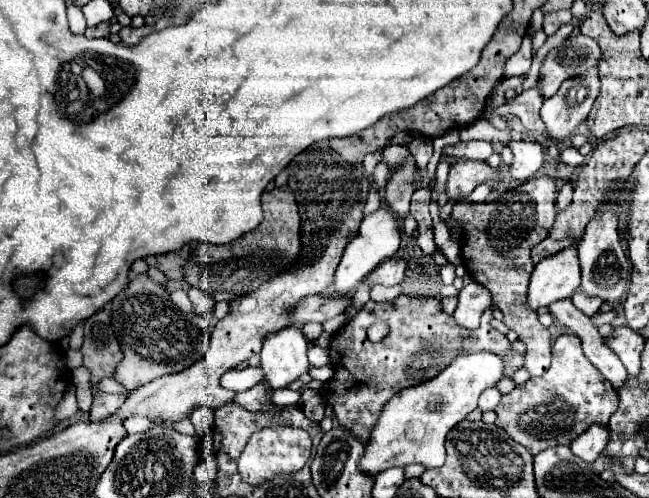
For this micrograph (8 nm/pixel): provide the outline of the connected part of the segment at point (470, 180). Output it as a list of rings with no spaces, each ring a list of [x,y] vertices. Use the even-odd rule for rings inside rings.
[[[460,158],[458,164],[450,168],[446,196],[450,200],[468,198],[472,190],[480,184],[490,184],[490,188],[496,190],[502,184],[500,168],[492,168],[488,162],[474,162],[474,160]]]

